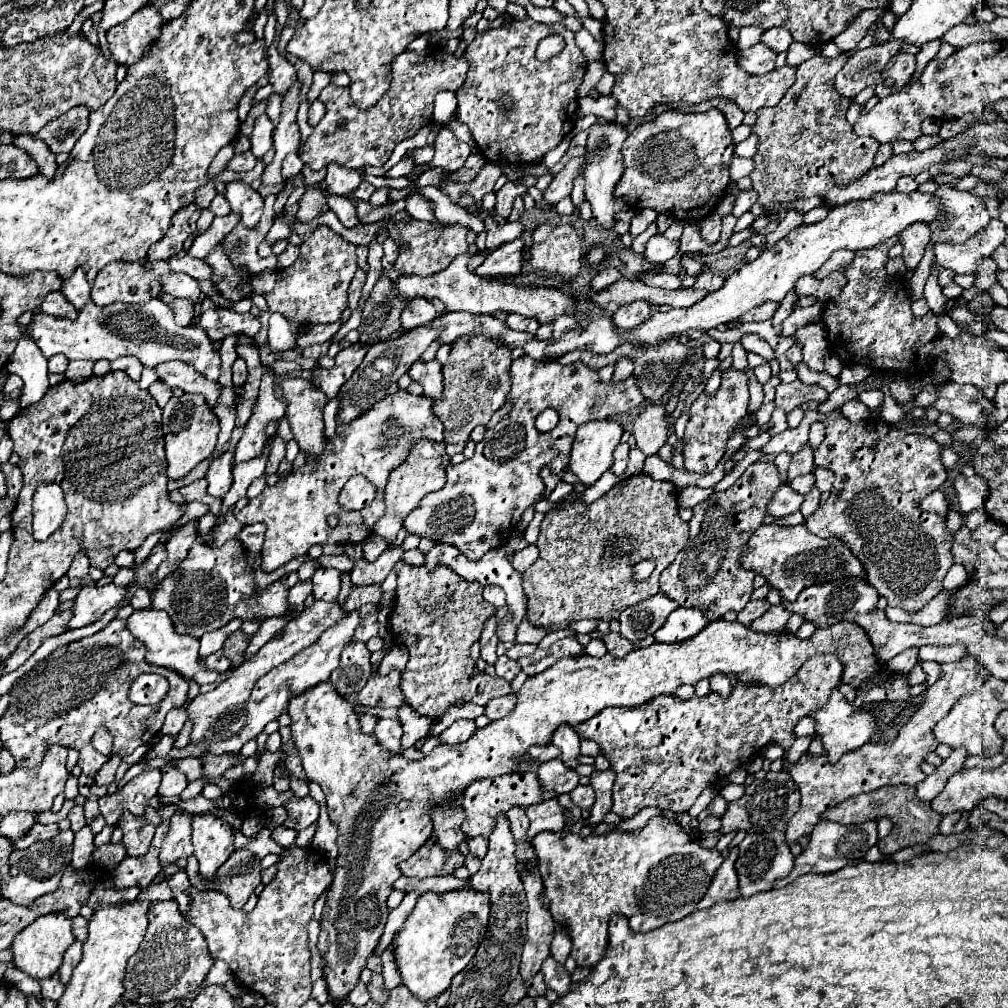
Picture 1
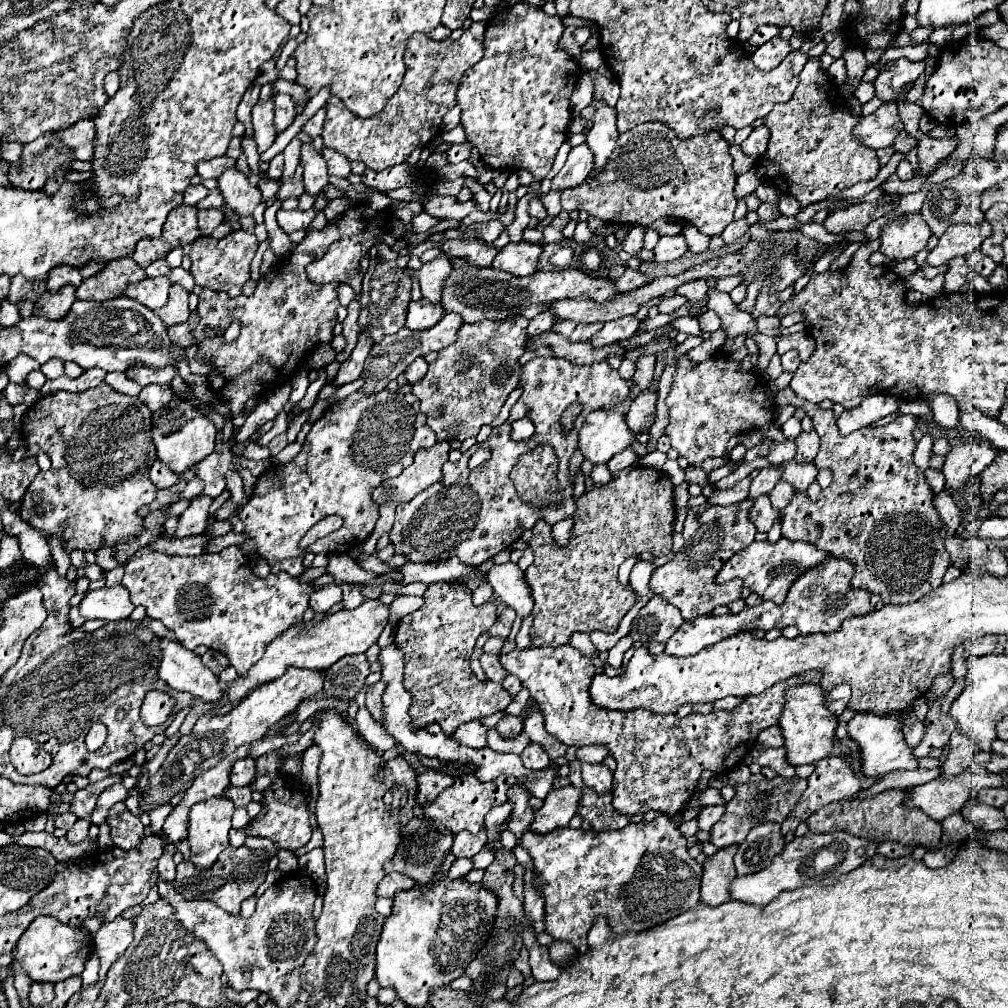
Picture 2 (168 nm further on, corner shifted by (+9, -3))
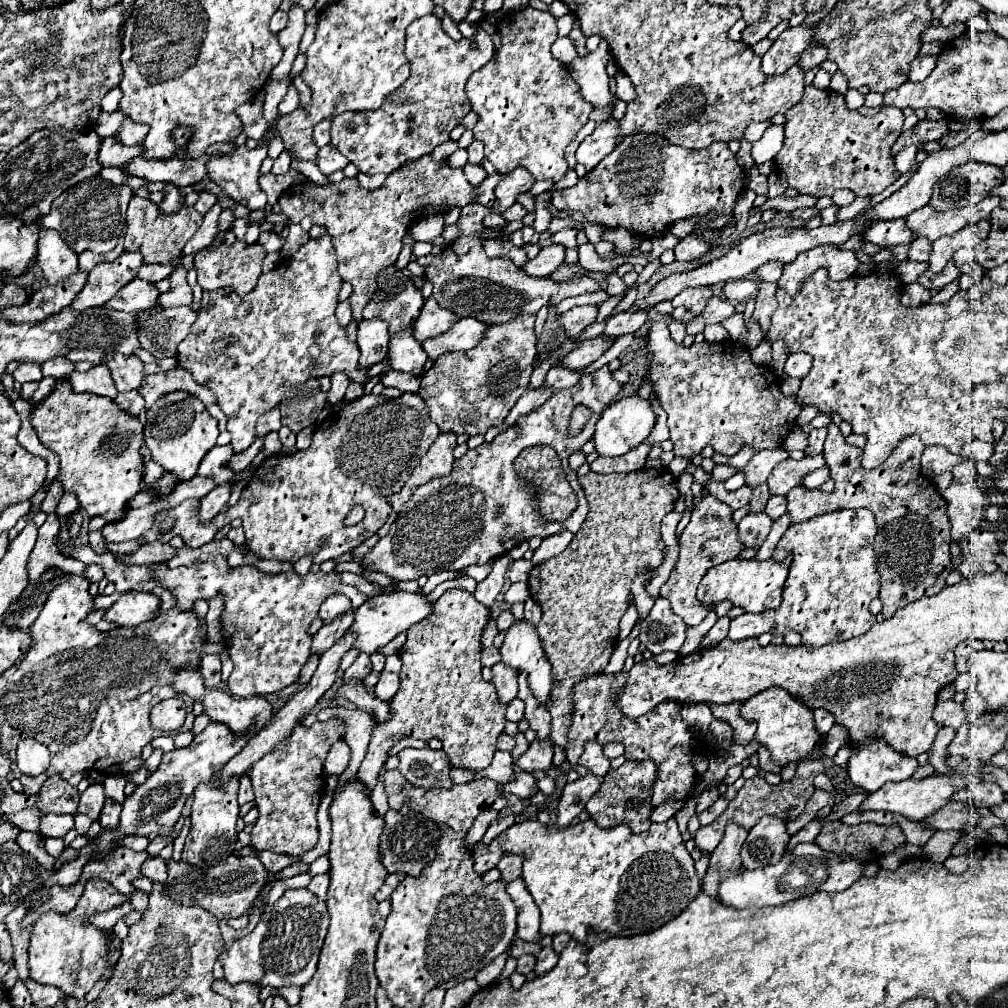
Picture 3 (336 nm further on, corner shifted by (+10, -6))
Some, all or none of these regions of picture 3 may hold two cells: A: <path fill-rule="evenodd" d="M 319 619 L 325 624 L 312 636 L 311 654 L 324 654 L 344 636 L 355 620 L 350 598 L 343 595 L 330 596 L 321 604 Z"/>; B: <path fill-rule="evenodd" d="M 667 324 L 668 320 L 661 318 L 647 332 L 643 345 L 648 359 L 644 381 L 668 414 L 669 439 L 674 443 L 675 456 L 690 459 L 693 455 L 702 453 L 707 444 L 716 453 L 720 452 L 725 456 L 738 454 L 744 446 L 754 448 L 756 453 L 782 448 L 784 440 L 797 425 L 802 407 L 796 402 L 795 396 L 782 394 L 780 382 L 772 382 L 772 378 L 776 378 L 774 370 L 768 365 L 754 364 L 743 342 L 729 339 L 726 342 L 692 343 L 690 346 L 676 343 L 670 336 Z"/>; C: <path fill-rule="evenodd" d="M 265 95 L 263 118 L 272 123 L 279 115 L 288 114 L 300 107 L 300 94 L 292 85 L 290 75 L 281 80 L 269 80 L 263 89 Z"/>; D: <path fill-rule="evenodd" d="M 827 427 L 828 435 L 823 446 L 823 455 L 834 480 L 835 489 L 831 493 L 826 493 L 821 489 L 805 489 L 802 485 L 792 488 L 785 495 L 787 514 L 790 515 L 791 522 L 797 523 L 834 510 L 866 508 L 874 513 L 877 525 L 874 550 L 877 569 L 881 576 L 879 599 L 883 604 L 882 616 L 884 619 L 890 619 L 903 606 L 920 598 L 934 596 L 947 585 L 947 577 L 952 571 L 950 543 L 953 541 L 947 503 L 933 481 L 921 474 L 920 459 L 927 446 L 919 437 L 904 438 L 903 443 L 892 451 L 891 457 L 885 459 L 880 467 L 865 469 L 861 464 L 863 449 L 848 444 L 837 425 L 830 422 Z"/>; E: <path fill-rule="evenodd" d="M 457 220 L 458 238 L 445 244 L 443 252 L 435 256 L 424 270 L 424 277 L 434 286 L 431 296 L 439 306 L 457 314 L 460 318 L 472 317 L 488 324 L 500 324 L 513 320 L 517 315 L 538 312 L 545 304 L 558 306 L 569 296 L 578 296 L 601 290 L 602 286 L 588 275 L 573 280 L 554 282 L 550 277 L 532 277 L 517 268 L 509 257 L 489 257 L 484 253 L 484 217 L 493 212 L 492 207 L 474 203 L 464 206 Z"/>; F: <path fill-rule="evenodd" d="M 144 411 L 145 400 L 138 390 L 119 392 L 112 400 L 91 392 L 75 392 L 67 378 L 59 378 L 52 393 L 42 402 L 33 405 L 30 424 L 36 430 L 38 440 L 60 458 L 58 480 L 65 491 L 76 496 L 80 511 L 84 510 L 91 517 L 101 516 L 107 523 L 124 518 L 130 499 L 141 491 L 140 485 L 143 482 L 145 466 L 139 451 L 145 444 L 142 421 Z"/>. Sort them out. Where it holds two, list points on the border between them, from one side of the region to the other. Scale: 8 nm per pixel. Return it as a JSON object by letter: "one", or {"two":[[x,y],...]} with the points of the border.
{"A":{"two":[[352,609],[338,617],[325,625]]},"B":"one","C":{"two":[[291,84],[277,104],[277,112],[279,114]]},"D":"one","E":"one","F":{"two":[[113,401],[130,416],[141,418]]}}

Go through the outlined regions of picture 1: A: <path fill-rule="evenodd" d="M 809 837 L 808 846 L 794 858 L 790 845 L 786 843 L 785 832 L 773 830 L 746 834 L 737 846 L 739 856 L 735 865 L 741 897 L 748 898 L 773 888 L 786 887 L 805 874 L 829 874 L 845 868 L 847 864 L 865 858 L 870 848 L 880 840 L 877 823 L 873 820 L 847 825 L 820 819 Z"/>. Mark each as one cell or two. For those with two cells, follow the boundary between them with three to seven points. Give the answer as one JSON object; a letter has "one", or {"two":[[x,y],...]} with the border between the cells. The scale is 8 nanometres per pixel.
{"A":{"two":[[795,858],[790,871],[779,878],[772,885],[773,887]]}}

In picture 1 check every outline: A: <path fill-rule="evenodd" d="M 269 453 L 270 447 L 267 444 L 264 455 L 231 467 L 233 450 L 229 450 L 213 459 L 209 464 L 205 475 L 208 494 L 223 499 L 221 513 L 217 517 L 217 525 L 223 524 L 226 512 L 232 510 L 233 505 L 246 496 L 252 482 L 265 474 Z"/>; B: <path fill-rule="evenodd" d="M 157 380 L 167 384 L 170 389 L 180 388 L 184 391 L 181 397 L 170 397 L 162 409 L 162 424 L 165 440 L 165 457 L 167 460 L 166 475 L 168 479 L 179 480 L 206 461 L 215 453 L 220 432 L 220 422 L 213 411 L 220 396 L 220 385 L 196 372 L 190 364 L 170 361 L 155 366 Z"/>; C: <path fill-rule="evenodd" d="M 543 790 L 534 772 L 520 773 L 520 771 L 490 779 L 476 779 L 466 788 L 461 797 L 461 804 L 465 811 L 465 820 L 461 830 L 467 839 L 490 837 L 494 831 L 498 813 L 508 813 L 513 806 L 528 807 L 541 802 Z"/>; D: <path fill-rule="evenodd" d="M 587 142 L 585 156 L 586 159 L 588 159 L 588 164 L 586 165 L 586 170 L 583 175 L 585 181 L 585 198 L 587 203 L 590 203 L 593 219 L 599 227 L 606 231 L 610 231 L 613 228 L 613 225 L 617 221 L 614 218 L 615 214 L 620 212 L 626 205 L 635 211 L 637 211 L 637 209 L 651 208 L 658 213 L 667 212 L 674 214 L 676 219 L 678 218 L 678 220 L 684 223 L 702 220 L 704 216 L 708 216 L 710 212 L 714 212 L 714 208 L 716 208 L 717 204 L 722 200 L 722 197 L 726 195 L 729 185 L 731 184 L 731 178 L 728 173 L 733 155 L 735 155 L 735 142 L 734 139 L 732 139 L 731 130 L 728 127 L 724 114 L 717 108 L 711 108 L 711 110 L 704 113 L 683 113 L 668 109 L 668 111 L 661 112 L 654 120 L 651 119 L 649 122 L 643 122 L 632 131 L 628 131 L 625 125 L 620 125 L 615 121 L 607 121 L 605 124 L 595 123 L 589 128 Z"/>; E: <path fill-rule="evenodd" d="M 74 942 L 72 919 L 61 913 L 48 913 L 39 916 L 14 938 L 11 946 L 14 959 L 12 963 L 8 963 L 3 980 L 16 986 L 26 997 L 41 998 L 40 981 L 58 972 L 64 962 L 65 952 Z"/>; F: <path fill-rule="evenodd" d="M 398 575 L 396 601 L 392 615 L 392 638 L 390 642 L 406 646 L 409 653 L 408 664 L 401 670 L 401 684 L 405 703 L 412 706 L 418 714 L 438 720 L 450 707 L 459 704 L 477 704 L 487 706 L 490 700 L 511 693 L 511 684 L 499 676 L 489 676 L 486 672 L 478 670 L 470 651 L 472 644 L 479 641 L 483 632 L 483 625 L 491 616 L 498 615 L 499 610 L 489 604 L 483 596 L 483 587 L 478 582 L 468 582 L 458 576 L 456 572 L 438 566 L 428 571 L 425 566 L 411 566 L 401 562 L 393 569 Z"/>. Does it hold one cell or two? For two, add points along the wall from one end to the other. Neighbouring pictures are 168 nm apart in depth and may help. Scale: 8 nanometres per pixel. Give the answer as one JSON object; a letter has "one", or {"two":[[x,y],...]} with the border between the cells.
{"A":{"two":[[233,467],[231,469],[232,482],[223,498]]},"B":{"two":[[184,393],[198,393],[212,407]]},"C":"one","D":{"two":[[629,131],[620,149],[623,172],[617,180],[614,189],[614,194],[627,204]]},"E":{"two":[[12,963],[26,974],[39,981]]},"F":"one"}

